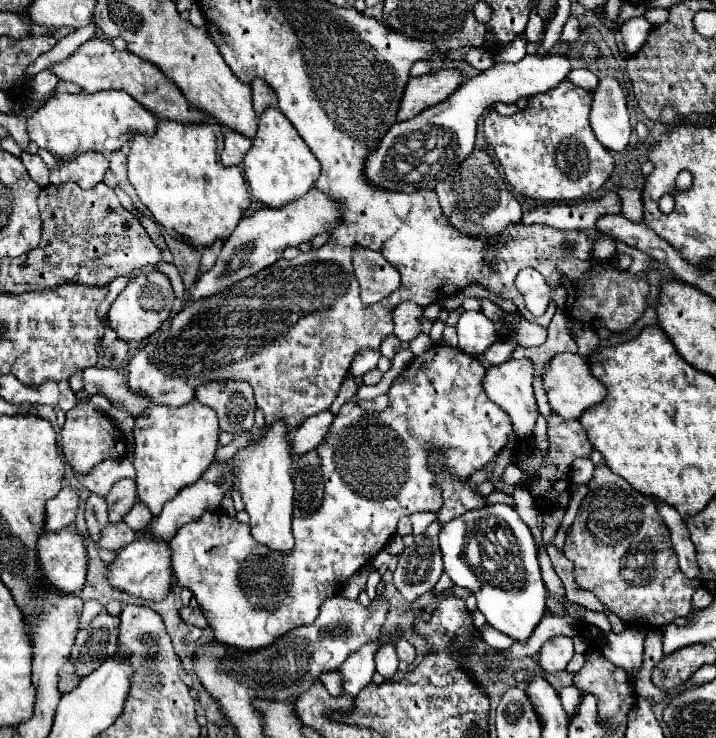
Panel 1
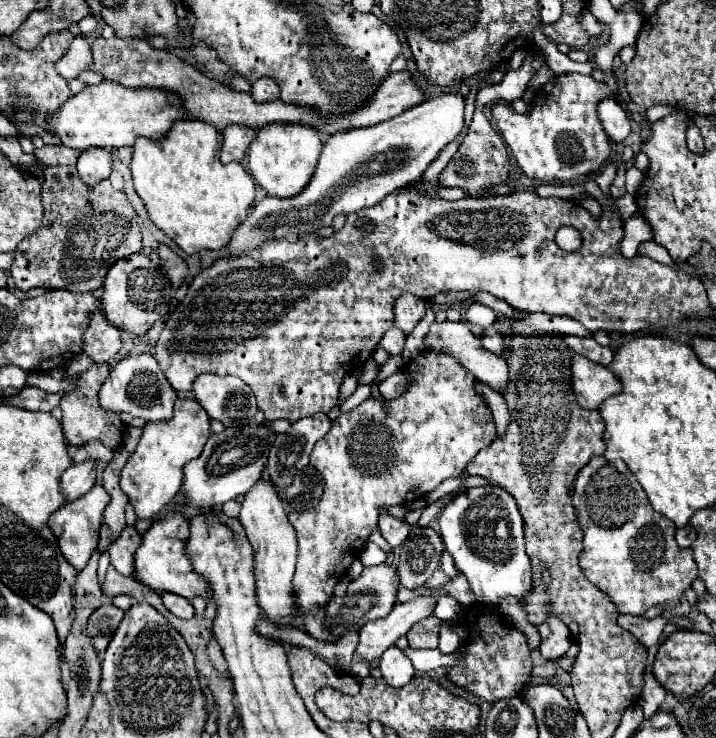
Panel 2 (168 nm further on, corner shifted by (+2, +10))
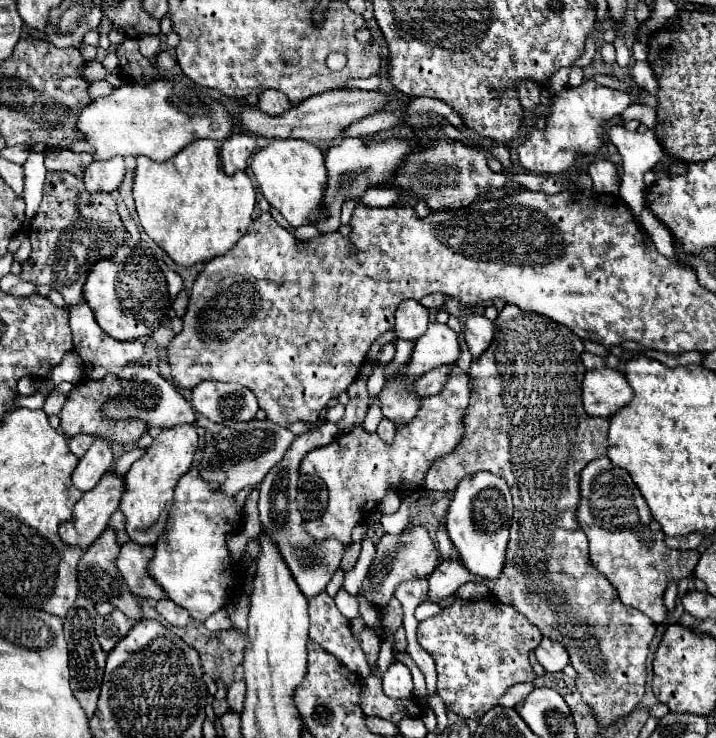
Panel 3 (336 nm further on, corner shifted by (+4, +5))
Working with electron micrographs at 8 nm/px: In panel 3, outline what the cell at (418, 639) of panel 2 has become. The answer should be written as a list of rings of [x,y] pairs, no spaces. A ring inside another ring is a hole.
[[[495,597],[475,601],[453,601],[447,609],[419,623],[417,627],[419,645],[429,651],[435,659],[437,671],[437,692],[445,707],[463,719],[479,719],[493,709],[499,697],[517,683],[533,683],[535,673],[529,663],[529,651],[541,643],[541,631],[509,603],[499,603]]]

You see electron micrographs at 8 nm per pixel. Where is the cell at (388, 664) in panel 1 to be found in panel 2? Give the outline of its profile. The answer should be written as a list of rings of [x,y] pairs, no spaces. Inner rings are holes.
[[[389,646],[389,650],[383,652],[379,668],[381,668],[383,680],[389,686],[395,686],[395,688],[405,686],[415,674],[415,668],[413,668],[411,660],[397,646]]]

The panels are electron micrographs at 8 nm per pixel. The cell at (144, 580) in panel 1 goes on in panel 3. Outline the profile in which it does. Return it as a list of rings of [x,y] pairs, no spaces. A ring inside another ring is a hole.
[[[193,465],[179,479],[175,487],[175,503],[169,513],[169,523],[165,533],[159,537],[155,545],[155,557],[151,559],[149,571],[153,579],[165,589],[167,597],[177,605],[185,607],[189,615],[197,621],[205,621],[215,611],[223,609],[239,589],[237,587],[241,579],[239,575],[244,573],[242,570],[239,571],[239,563],[231,559],[227,539],[229,535],[233,535],[233,529],[241,529],[241,525],[243,525],[243,511],[235,505],[235,497],[225,497],[223,491],[219,491],[219,487],[211,487],[211,483],[201,479],[197,465]]]

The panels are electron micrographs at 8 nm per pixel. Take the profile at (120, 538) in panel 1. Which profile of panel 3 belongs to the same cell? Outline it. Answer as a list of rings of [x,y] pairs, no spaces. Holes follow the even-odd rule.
[[[125,543],[121,547],[119,559],[117,559],[117,567],[123,575],[123,579],[127,581],[129,589],[137,595],[137,597],[151,597],[155,601],[159,599],[167,599],[167,593],[163,589],[159,589],[159,585],[155,583],[155,579],[151,579],[151,573],[147,571],[147,563],[149,559],[153,559],[153,547],[141,547],[137,543]]]

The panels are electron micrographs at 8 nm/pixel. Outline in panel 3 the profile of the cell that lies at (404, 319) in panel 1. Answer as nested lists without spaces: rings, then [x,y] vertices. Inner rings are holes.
[[[403,301],[395,311],[395,333],[399,339],[415,341],[429,325],[429,311],[419,301]]]

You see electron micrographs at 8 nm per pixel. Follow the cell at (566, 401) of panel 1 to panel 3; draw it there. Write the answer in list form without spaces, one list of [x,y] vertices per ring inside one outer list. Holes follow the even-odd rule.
[[[591,369],[585,373],[583,407],[589,415],[609,419],[631,399],[633,399],[633,391],[621,371]]]

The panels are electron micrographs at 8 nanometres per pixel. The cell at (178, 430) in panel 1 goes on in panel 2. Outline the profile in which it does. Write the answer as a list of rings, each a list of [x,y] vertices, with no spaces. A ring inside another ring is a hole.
[[[177,398],[173,418],[163,422],[147,422],[137,450],[129,456],[121,470],[121,488],[135,506],[137,518],[155,518],[181,488],[181,468],[197,458],[209,438],[209,416],[197,398]]]

